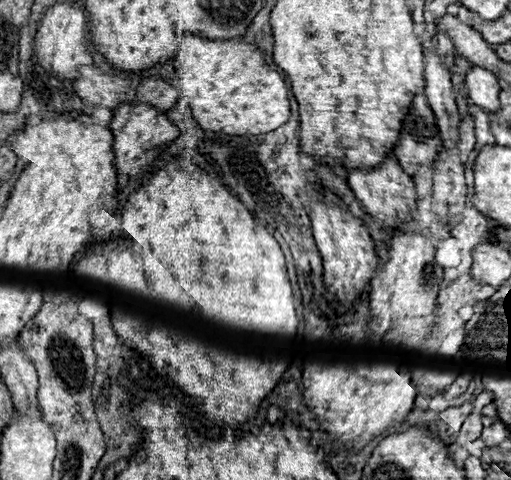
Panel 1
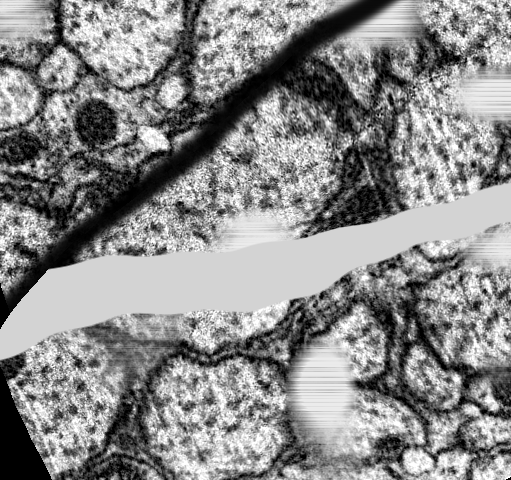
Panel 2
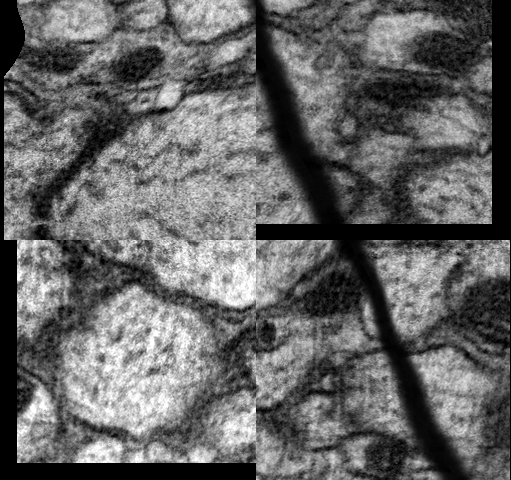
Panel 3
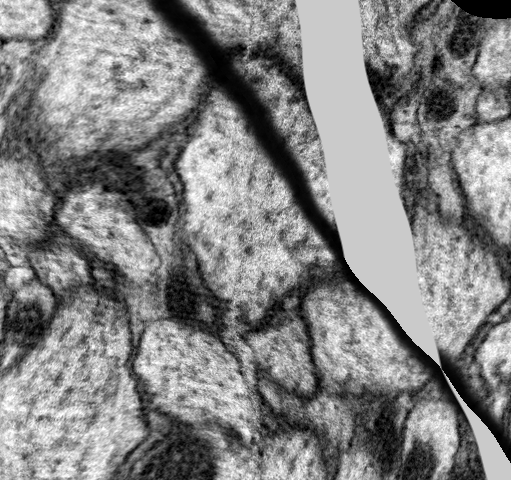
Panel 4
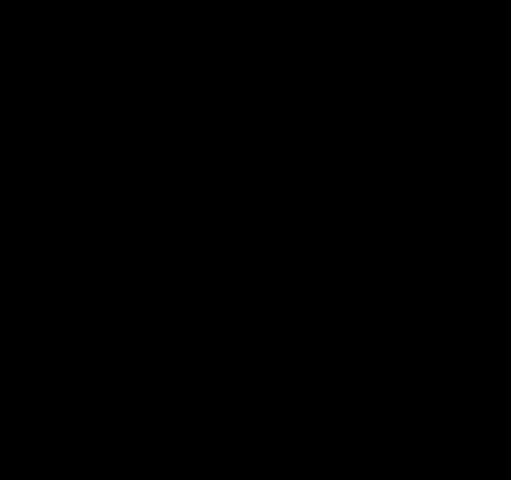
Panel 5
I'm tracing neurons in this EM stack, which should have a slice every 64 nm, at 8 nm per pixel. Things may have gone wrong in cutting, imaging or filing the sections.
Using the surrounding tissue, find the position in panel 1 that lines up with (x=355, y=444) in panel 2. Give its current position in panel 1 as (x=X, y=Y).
(x=419, y=298)

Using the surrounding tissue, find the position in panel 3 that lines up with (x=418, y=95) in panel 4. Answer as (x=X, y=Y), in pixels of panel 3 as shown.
(x=126, y=92)

